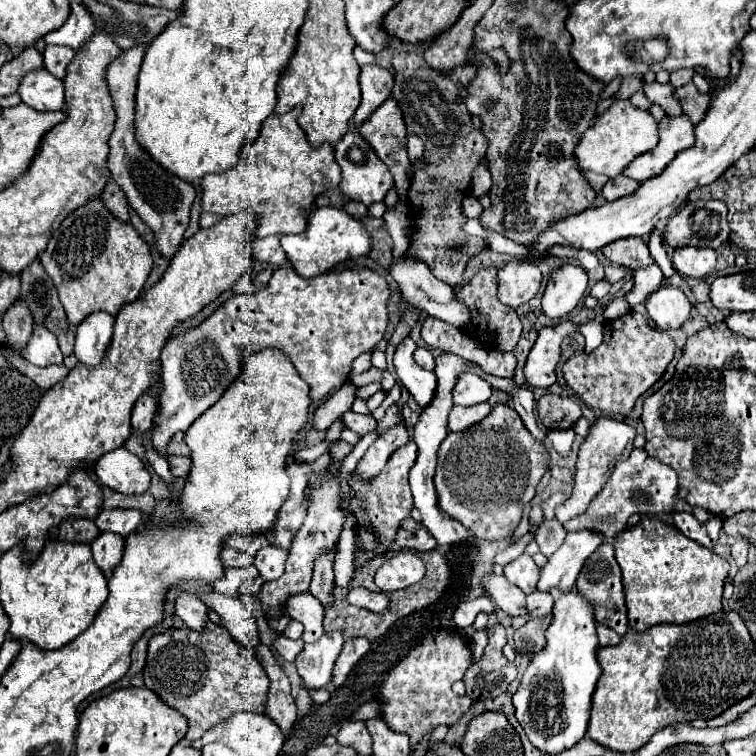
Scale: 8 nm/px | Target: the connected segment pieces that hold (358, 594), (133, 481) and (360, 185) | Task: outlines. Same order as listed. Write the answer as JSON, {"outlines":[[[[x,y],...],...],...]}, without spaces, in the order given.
{"outlines":[[[[352,588],[347,596],[349,603],[380,613],[387,609],[387,597],[367,588]]],[[[125,447],[99,457],[99,467],[95,463],[95,473],[99,473],[99,481],[103,485],[125,495],[145,493],[149,489],[149,471],[143,461]]],[[[349,129],[341,141],[337,141],[335,145],[335,159],[343,171],[343,179],[339,183],[339,189],[343,195],[355,199],[355,201],[361,201],[365,205],[371,205],[375,201],[383,201],[387,191],[391,189],[393,185],[393,177],[387,169],[387,165],[375,155],[375,151],[371,149],[371,145],[367,145],[367,141],[363,141],[363,137],[355,131],[355,129]]]]}

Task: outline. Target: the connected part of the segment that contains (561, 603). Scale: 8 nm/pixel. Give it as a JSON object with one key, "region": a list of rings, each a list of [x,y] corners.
{"region":[[[567,591],[553,607],[553,621],[545,631],[547,645],[529,663],[519,689],[513,695],[515,717],[527,733],[529,741],[541,753],[561,753],[579,743],[587,731],[591,713],[591,695],[601,675],[595,651],[597,631],[593,607],[579,593]]]}

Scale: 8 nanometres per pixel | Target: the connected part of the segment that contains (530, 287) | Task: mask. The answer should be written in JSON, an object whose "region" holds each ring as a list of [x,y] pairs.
{"region":[[[511,261],[499,269],[499,301],[515,309],[537,295],[541,281],[539,267],[525,261]]]}

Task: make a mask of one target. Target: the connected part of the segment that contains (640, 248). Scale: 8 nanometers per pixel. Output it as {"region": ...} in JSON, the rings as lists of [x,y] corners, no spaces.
{"region":[[[625,237],[623,241],[613,241],[603,249],[603,255],[611,263],[617,263],[629,269],[639,269],[655,263],[647,243],[641,237]]]}

